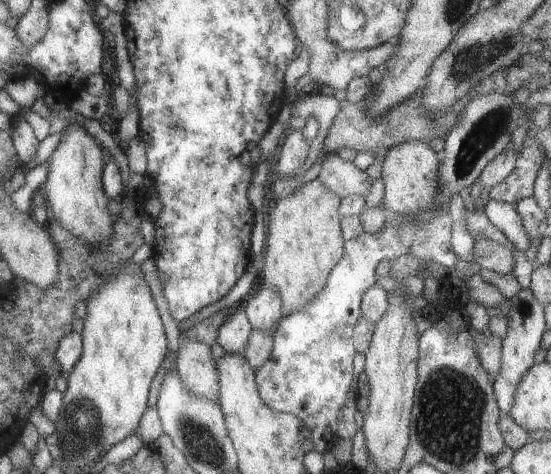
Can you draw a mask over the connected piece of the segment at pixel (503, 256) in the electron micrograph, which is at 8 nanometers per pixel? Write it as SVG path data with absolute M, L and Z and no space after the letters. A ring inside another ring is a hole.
M476 239L473 245L473 258L480 269L492 270L498 275L512 273L515 261L511 249L489 239Z

